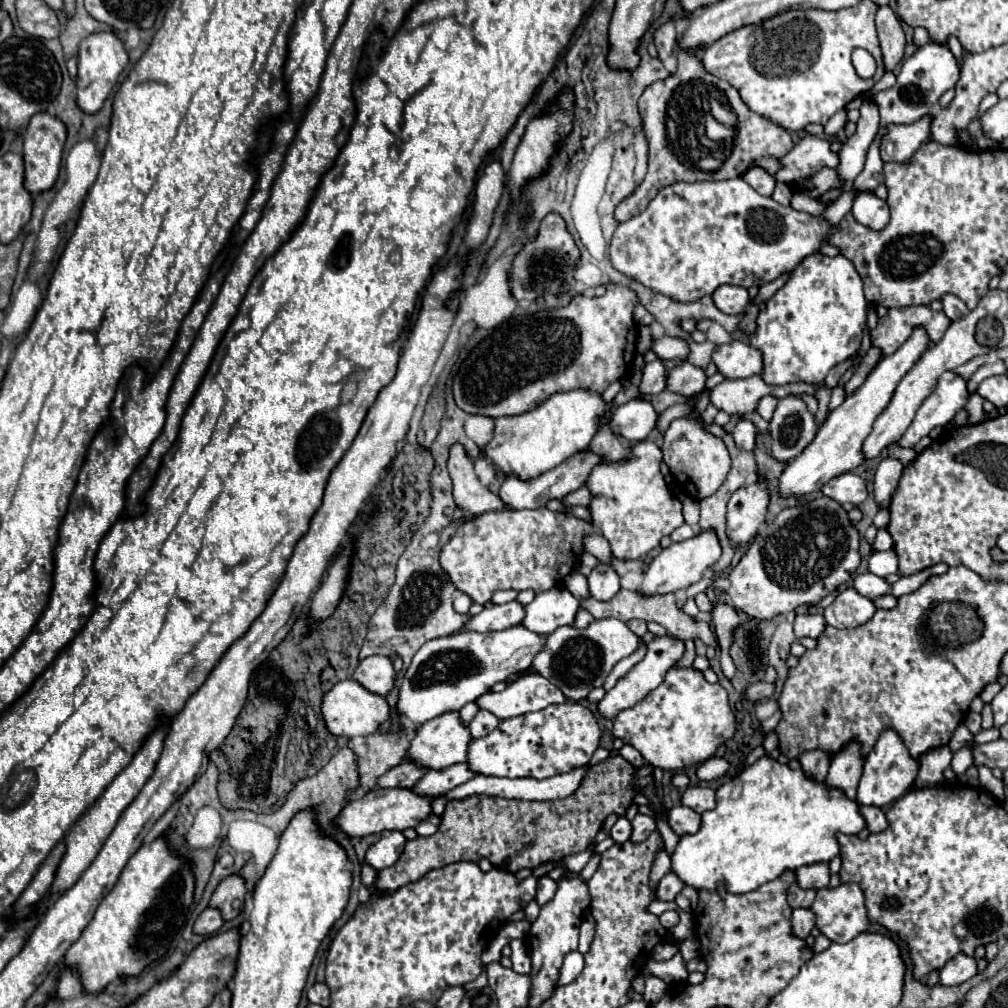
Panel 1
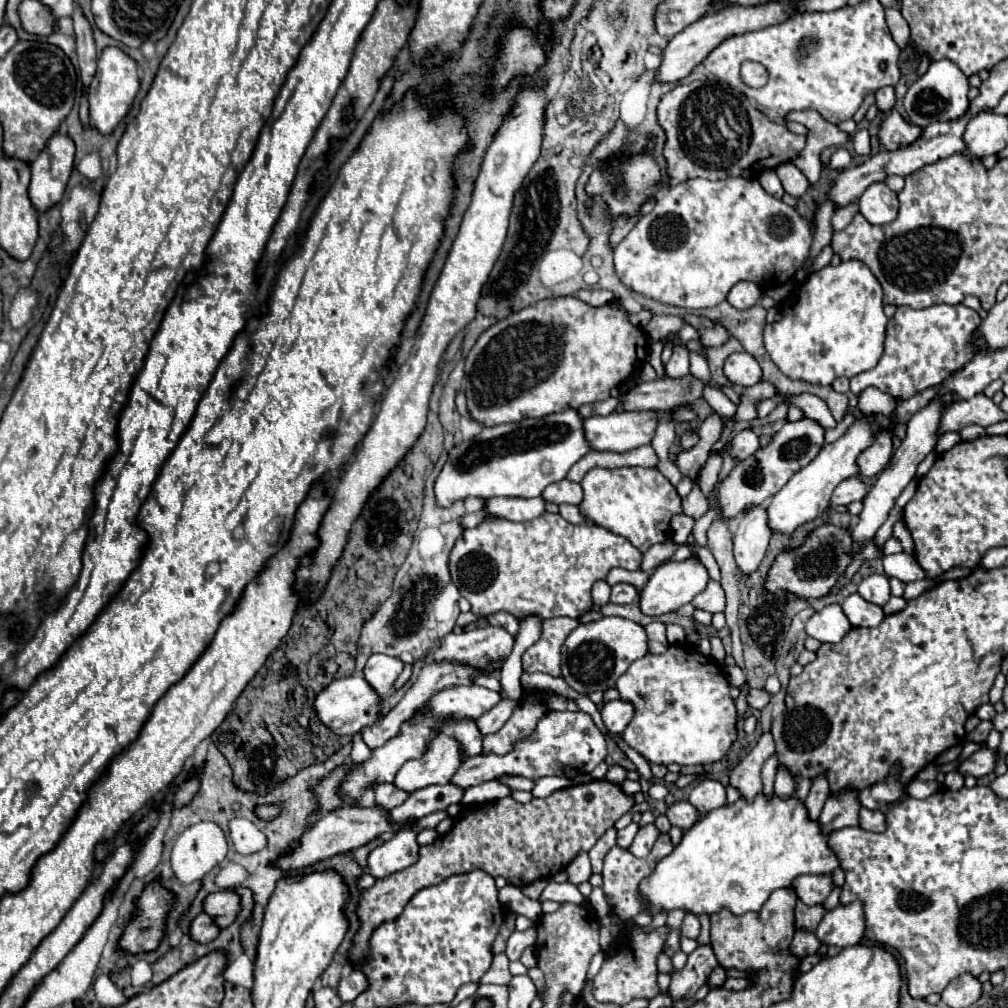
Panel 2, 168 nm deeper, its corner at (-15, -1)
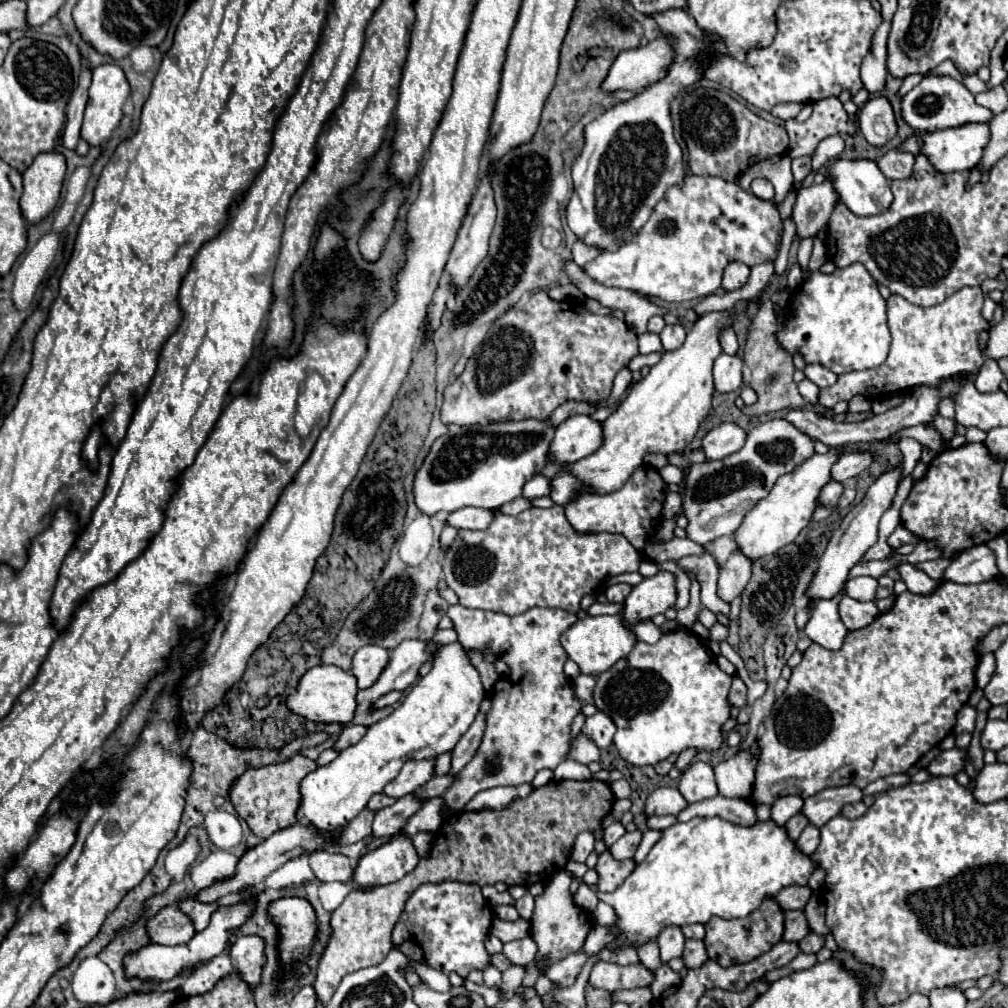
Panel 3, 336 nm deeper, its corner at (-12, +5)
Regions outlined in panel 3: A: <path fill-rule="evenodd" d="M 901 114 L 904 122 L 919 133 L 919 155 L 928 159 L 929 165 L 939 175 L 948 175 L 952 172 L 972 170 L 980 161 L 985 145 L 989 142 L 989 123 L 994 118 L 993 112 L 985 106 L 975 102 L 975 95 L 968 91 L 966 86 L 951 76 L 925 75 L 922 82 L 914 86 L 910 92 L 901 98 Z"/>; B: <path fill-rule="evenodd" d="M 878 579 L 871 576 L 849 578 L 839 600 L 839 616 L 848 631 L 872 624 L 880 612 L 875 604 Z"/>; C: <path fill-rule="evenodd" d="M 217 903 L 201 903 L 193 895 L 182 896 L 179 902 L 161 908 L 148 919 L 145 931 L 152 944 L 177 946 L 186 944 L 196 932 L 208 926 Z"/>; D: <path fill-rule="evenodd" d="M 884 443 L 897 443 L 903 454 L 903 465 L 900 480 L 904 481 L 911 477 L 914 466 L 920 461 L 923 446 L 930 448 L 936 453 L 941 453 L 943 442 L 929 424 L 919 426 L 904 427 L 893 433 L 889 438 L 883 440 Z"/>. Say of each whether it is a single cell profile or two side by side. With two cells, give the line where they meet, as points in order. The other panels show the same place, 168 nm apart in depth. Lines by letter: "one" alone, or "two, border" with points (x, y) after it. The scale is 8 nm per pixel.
A: two, border (988, 123), (968, 123), (965, 126), (947, 127), (942, 130), (927, 131), (920, 134)
B: two, border (843, 593), (859, 601), (874, 601)
C: two, border (176, 903), (175, 905), (187, 917), (191, 922), (191, 926), (196, 931)
D: two, border (897, 443), (903, 437), (908, 436), (914, 438), (922, 447)

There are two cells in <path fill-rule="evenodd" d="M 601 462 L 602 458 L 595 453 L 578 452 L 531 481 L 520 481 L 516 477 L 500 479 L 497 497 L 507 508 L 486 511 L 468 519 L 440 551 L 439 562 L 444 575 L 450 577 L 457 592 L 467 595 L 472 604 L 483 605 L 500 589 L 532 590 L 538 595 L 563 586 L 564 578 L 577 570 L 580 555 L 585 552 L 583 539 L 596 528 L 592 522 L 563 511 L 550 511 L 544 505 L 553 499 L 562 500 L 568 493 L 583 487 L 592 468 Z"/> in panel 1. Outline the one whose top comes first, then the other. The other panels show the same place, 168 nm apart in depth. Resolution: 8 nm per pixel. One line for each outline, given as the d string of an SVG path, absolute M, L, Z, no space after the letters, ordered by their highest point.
M575 453L564 461L563 464L556 466L555 469L550 469L546 473L541 473L541 475L536 477L536 479L531 479L531 481L520 481L516 477L500 479L497 497L510 509L539 509L539 507L544 507L548 501L553 499L562 500L562 497L568 496L568 493L575 492L579 487L583 487L588 474L592 472L592 468L601 462L602 458L599 455L595 455L595 453Z
M546 507L486 511L458 527L458 531L442 547L439 562L444 575L450 577L457 592L467 595L474 605L491 601L493 593L500 589L513 589L518 592L532 590L538 595L554 587L563 586L564 578L577 570L580 555L585 552L583 539L595 531L592 522L577 519L563 511L550 511Z

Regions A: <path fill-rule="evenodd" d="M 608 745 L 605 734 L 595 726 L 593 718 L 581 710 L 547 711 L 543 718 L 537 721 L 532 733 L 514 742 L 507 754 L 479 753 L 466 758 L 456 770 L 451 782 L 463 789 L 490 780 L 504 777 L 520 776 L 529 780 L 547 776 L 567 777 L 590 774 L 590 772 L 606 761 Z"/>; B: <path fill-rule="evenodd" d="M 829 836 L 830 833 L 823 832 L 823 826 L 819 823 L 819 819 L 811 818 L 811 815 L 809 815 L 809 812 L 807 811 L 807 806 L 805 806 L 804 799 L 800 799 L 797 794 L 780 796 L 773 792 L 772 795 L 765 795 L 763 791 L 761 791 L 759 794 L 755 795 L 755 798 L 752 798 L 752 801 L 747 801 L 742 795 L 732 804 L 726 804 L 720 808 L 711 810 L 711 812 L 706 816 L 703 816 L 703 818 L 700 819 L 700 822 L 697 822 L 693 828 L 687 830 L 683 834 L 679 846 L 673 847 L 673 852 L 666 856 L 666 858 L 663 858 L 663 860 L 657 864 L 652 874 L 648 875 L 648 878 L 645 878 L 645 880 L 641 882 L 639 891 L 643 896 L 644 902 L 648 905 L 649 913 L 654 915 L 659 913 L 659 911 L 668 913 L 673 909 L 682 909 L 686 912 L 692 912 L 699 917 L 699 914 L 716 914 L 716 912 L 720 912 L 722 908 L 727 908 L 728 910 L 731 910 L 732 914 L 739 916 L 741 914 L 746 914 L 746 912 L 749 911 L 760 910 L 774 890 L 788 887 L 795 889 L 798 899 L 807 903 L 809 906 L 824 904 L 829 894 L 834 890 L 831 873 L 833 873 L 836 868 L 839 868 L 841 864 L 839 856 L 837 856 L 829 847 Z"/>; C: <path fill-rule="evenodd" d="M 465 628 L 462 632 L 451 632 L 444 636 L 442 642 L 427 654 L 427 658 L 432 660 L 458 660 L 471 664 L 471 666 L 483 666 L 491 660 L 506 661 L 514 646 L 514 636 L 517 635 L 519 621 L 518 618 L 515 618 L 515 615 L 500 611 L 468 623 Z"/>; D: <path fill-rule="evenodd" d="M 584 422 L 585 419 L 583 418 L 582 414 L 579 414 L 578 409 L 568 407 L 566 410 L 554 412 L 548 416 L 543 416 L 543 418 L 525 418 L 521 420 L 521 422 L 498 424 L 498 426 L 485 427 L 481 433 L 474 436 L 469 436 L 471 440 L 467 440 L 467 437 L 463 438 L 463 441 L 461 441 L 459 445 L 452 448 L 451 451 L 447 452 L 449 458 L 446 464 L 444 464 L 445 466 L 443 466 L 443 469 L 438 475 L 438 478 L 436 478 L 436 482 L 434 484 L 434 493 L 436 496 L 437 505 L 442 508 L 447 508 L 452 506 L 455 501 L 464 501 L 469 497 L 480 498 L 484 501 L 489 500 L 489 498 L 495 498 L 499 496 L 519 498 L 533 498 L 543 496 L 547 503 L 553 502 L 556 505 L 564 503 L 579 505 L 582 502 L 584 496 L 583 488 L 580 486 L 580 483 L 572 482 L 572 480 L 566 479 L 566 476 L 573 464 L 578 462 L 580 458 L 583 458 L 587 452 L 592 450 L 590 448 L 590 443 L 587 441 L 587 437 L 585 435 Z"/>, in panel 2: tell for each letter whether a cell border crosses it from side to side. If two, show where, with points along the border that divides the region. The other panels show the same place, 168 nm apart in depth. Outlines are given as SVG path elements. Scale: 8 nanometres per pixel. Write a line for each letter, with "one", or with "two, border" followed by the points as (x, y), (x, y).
A: one
B: two, border (830, 875), (828, 873), (801, 874), (791, 884), (792, 886)
C: two, border (466, 629), (487, 624), (502, 625), (513, 637)
D: two, border (565, 479), (563, 478), (551, 483), (541, 495)

